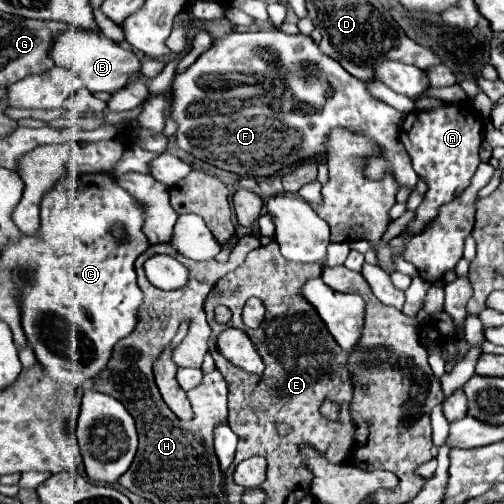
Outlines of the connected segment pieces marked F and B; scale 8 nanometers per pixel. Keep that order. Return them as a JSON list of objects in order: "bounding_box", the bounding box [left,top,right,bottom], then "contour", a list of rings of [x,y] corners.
[{"bounding_box":[172,30,418,192],"contour":[[[278,30],[230,32],[228,36],[214,40],[210,50],[206,50],[184,74],[178,74],[172,80],[172,92],[172,118],[178,122],[178,146],[220,170],[236,176],[268,178],[288,166],[312,158],[326,158],[326,136],[334,128],[346,128],[372,138],[376,144],[376,152],[366,158],[364,166],[364,176],[368,180],[392,176],[400,188],[408,188],[410,192],[416,188],[418,176],[410,166],[404,144],[400,144],[404,114],[376,100],[360,80],[348,74],[336,60],[322,54],[310,36],[290,36]]]},{"bounding_box":[50,30,140,94],"contour":[[[68,30],[56,36],[50,54],[56,66],[64,66],[78,72],[80,78],[84,80],[84,86],[90,92],[114,94],[116,90],[122,90],[124,86],[128,86],[128,82],[132,82],[132,78],[140,72],[140,60],[132,50],[126,50],[98,34],[80,34],[76,30]]]}]

